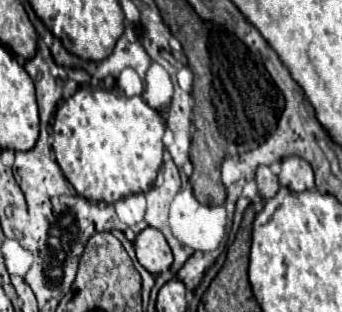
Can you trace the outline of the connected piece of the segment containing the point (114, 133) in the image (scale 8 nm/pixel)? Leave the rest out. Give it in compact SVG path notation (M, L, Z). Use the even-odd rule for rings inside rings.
M90 86L78 88L74 96L62 100L62 104L56 110L56 118L52 125L52 152L62 168L62 174L66 180L74 186L74 190L84 196L90 202L118 202L130 194L148 192L148 188L154 184L158 170L162 166L162 154L164 154L164 122L160 114L150 108L142 96L128 98L120 88L104 88L94 86L94 92Z

